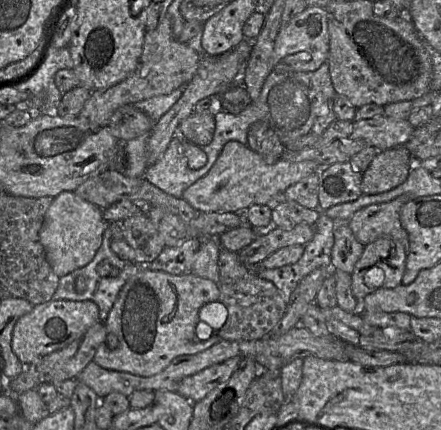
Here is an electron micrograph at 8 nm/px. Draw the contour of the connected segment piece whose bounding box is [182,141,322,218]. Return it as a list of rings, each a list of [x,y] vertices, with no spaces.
[[[238,141],[227,142],[215,164],[209,172],[200,178],[193,185],[188,187],[182,194],[182,199],[185,200],[192,208],[198,212],[205,213],[240,213],[243,218],[244,212],[252,205],[270,205],[281,198],[283,192],[291,185],[296,184],[301,179],[310,176],[314,173],[319,173],[322,168],[314,161],[294,162],[282,157],[273,164],[268,164],[264,161],[261,155],[251,150],[247,145],[241,144]]]

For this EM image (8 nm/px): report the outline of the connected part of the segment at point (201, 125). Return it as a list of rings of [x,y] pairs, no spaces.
[[[213,111],[191,113],[179,125],[179,135],[199,147],[211,143],[215,132],[215,118]]]

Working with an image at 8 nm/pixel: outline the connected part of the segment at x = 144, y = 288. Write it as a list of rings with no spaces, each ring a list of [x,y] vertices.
[[[142,267],[126,281],[105,321],[107,334],[117,336],[118,346],[110,349],[101,344],[94,362],[104,369],[149,377],[163,371],[178,356],[210,348],[221,340],[216,334],[221,328],[212,331],[212,335],[207,330],[202,334],[199,310],[205,304],[219,301],[219,297],[219,287],[211,280],[191,273],[171,275]]]

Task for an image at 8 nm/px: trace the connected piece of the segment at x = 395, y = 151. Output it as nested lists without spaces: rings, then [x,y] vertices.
[[[404,146],[378,151],[362,173],[362,194],[374,195],[392,190],[402,184],[416,164]]]

